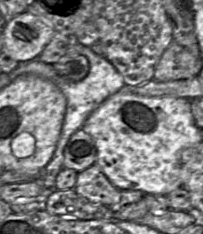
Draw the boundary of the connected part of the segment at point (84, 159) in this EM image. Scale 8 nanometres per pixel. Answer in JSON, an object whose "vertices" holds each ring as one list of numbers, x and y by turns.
{"vertices":[[79,129,69,139,64,150,63,167,78,173,95,165,97,150,91,136]]}

